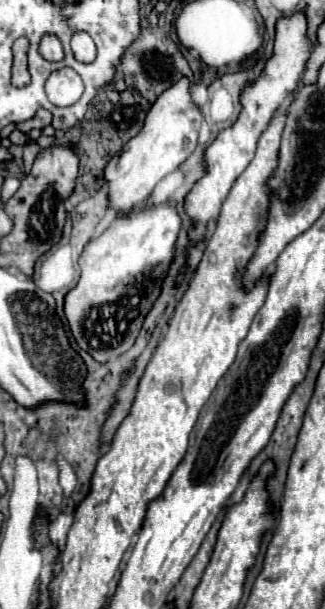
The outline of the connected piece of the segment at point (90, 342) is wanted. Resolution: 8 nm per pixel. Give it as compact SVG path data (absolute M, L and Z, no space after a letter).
M165 202L159 206L143 206L129 216L117 216L95 242L89 242L85 246L79 258L81 278L77 286L69 290L65 296L65 318L69 322L71 336L75 338L77 346L91 354L93 360L97 360L99 364L107 362L111 356L121 356L133 346L145 314L159 296L163 282L161 272L165 278L169 262L173 258L173 246L179 236L179 230L181 230L179 214L175 212L175 206L171 202Z

